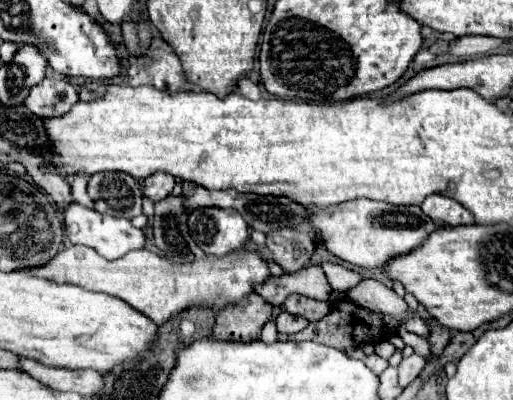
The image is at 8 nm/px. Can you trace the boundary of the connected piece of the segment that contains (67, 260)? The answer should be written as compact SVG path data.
M75 244L61 246L61 250L49 262L29 268L29 274L57 284L69 282L91 292L117 296L131 304L135 310L149 316L159 326L165 324L171 316L189 310L191 306L207 306L219 314L227 304L235 304L255 292L255 286L263 284L271 276L265 256L245 248L233 250L225 256L207 254L205 258L193 260L189 264L175 264L169 258L145 248L127 252L117 260L107 260L93 248Z

